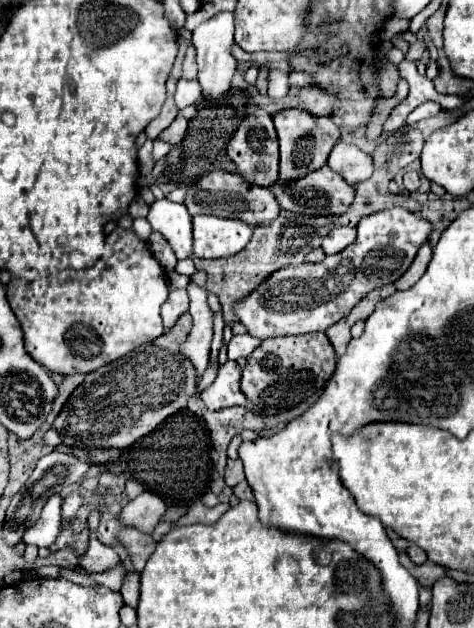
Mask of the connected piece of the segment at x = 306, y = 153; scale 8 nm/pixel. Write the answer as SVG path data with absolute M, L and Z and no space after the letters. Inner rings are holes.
M293 107L293 109L277 111L273 115L273 121L275 121L279 145L281 145L281 169L279 169L281 181L291 181L323 167L327 163L327 157L333 145L339 141L339 127L335 125L331 115L315 117L305 109Z

